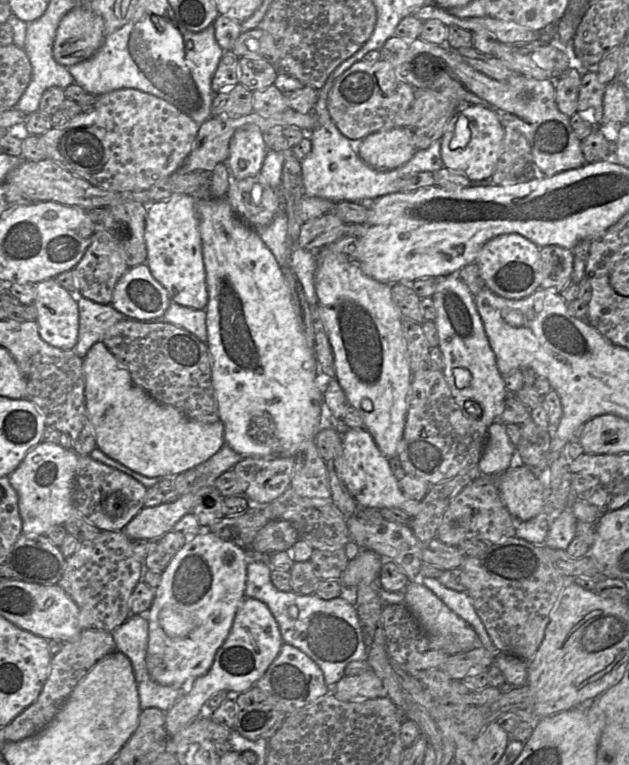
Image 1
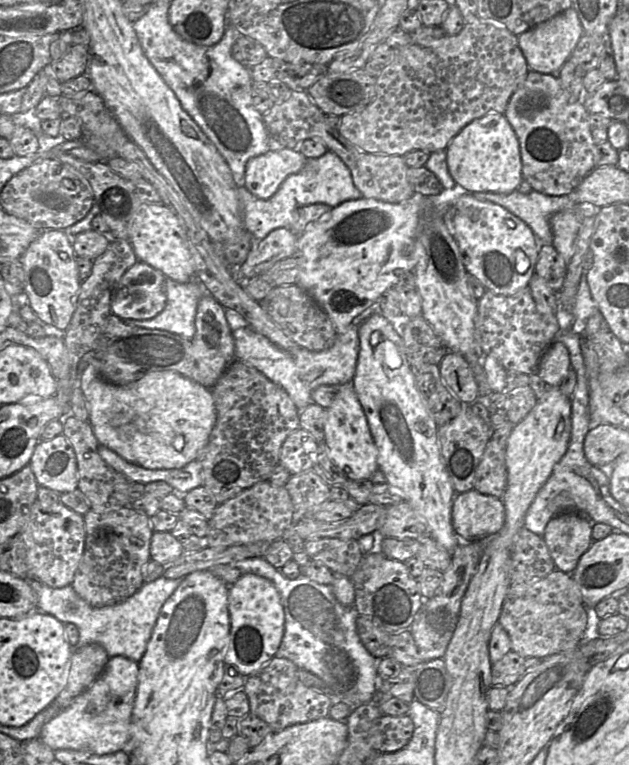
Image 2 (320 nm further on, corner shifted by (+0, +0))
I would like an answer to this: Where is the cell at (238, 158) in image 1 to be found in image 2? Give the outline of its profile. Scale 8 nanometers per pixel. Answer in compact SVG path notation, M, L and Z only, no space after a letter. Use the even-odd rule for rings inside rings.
M279 148L251 158L245 169L243 185L257 198L266 200L272 197L282 182L291 174L299 172L306 157L298 149Z

